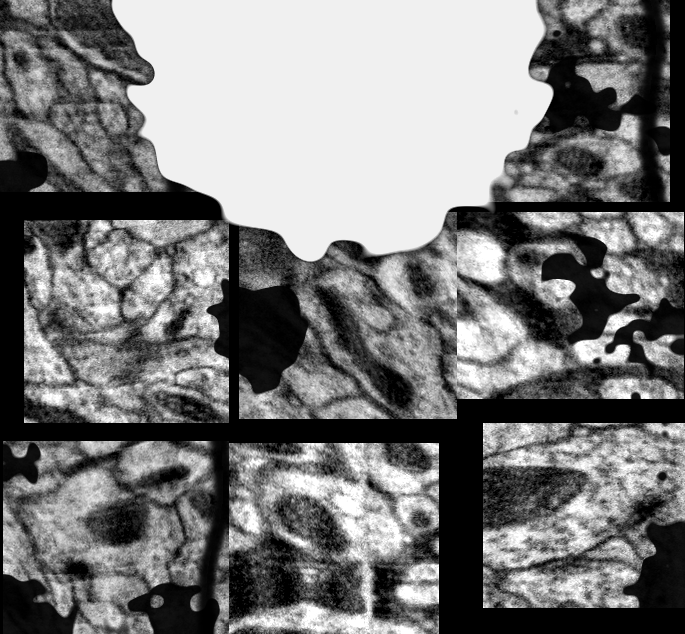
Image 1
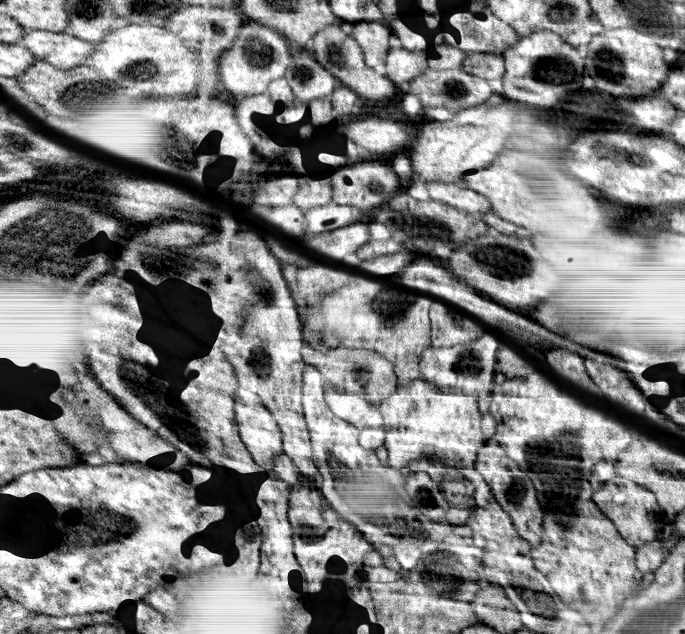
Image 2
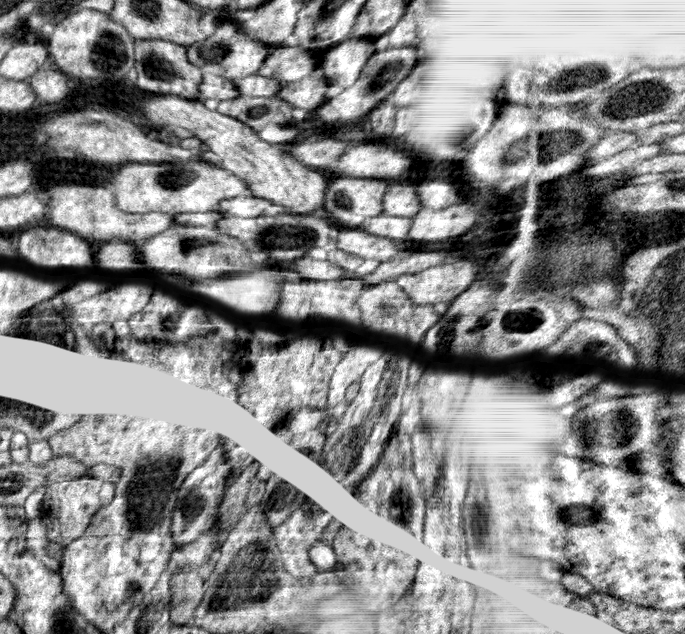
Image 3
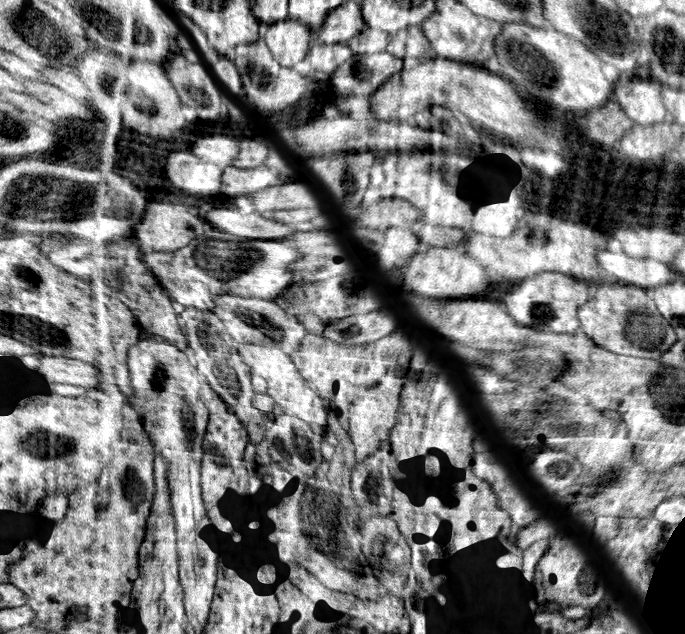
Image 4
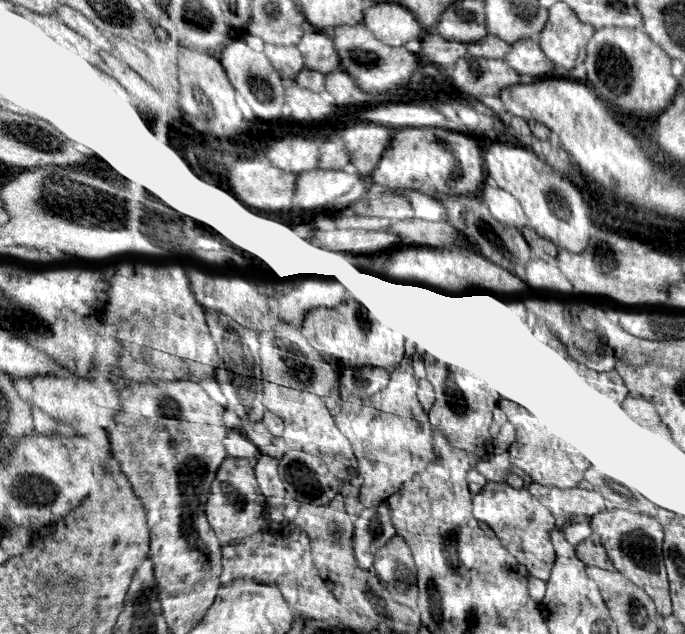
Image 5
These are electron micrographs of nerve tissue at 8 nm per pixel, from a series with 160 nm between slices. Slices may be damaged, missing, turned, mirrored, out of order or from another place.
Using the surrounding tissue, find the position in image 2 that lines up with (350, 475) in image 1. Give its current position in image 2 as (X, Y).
(193, 86)

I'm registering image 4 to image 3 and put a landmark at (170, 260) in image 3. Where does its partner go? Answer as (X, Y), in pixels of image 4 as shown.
(426, 282)

